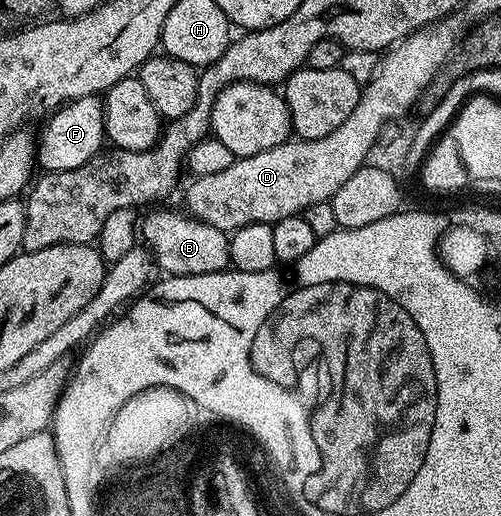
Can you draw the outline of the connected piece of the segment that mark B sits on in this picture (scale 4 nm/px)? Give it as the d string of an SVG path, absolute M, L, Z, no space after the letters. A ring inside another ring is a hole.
M151 208L146 211L147 215L142 215L141 218L141 242L147 250L150 251L151 257L154 259L154 265L158 267L159 270L163 269L162 272L167 276L201 276L202 274L212 274L213 272L221 272L222 270L228 269L231 266L231 257L229 256L229 234L226 230L219 230L214 227L213 224L200 222L191 214L184 212L182 209L179 210L155 210L159 208Z

